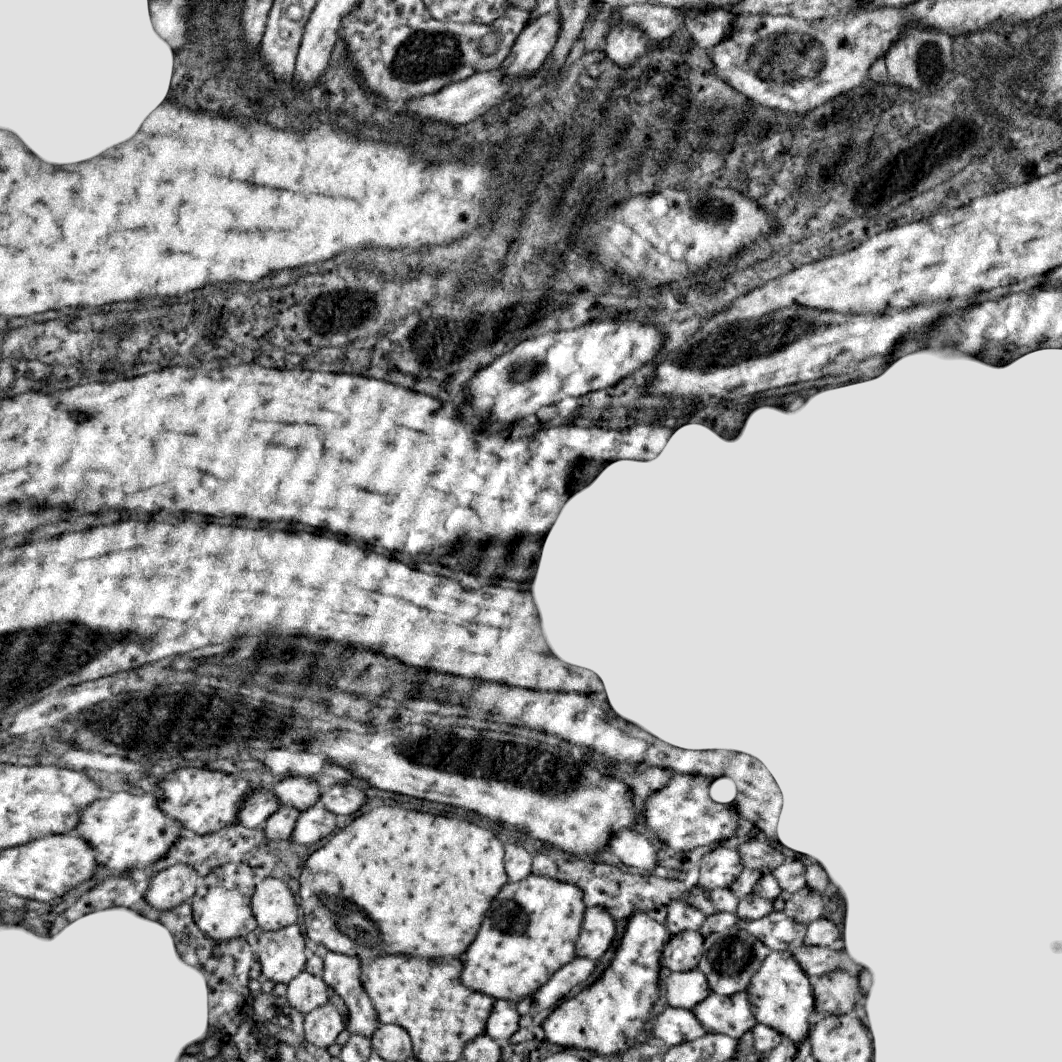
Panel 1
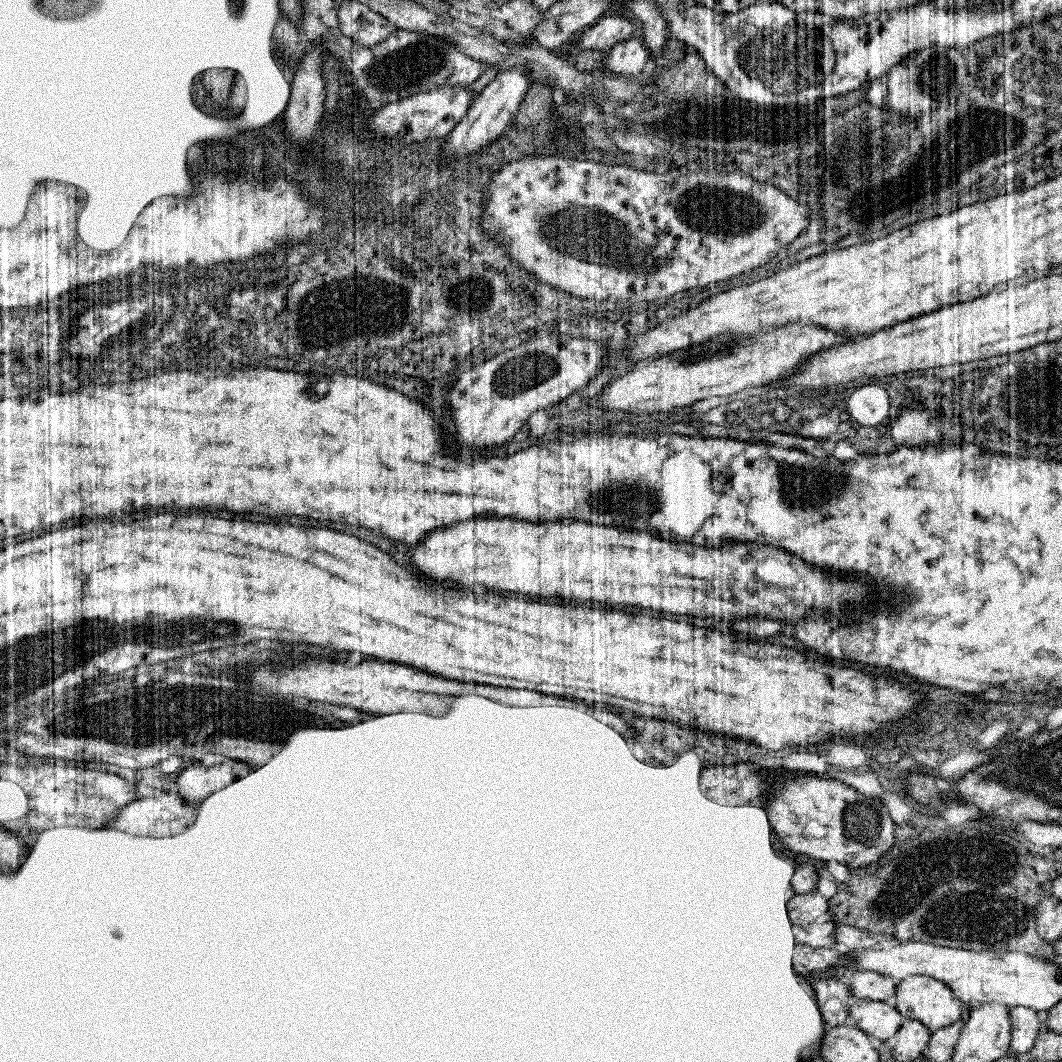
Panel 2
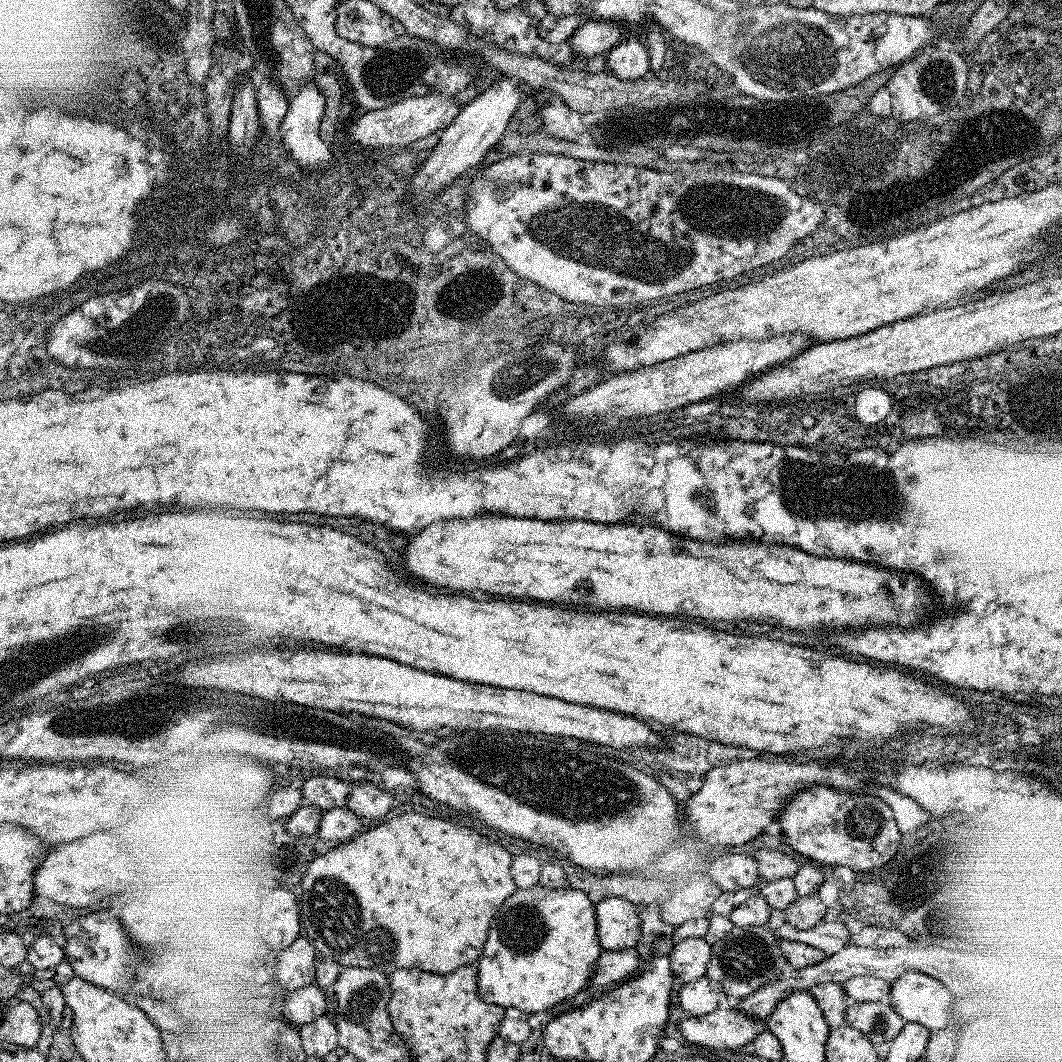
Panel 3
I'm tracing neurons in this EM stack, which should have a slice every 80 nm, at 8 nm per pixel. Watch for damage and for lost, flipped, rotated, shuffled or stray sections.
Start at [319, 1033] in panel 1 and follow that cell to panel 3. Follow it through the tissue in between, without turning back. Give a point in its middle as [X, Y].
[318, 1038]

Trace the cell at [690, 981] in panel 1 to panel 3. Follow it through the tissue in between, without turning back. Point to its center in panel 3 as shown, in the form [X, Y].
[699, 998]

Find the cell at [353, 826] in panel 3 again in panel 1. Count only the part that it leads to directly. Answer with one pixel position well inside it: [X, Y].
[315, 823]

